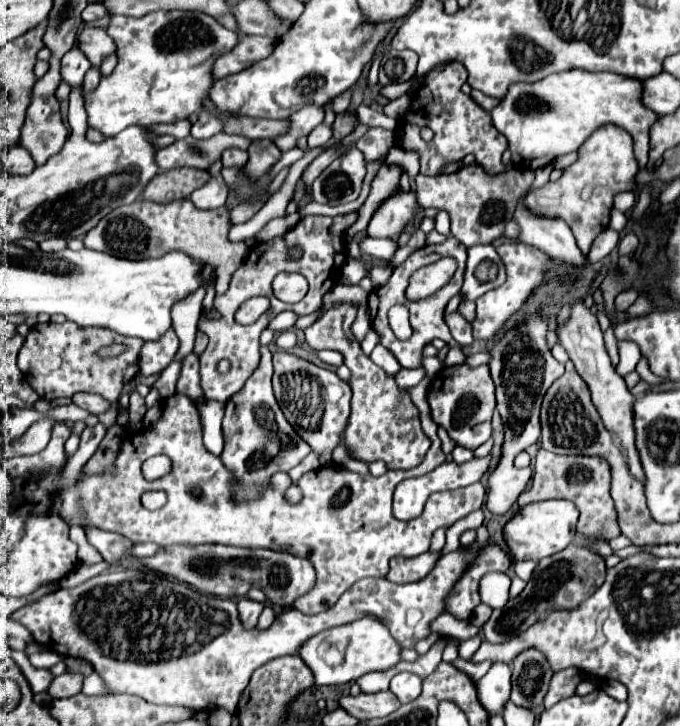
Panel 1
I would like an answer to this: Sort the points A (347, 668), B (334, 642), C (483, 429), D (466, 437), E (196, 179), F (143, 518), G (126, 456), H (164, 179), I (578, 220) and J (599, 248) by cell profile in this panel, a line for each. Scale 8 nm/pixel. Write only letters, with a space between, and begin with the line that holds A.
A B
C D
E H
F G
I
J

